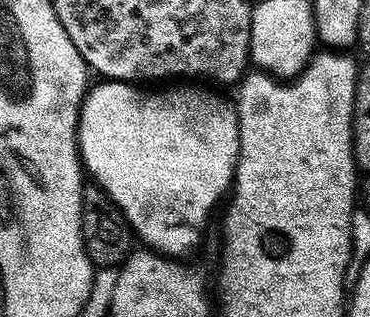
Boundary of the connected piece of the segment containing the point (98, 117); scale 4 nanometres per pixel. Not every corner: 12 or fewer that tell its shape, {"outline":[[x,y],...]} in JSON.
{"outline":[[101,80],[84,173],[167,258],[237,172],[237,111],[196,85]]}

